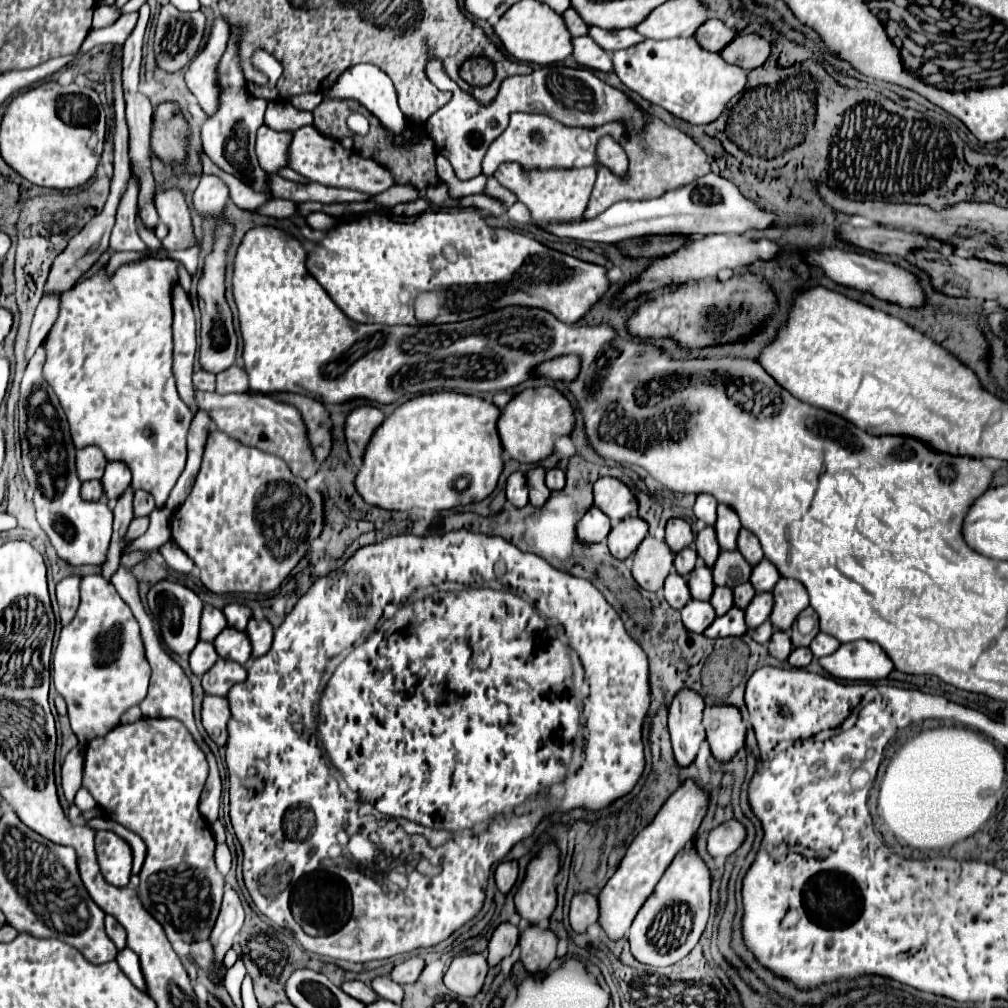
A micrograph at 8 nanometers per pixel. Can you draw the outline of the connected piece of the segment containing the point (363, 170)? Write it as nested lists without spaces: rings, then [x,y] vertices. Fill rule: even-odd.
[[[302,126],[294,132],[294,140],[290,144],[290,168],[298,174],[306,176],[310,182],[318,182],[334,188],[350,188],[368,194],[380,194],[396,184],[390,170],[382,168],[376,160],[358,156],[354,150],[344,148],[338,140],[322,136],[314,126]]]

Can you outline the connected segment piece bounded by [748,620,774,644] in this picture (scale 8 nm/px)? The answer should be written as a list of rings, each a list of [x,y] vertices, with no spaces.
[[[766,620],[766,624],[762,624],[762,626],[758,626],[758,628],[748,630],[748,636],[750,636],[750,638],[754,638],[756,642],[760,642],[760,644],[766,644],[766,642],[770,640],[772,632],[774,632],[774,626],[772,626],[772,622],[770,622],[770,620]]]

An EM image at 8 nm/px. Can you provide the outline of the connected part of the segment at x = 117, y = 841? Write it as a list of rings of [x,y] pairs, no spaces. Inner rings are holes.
[[[114,832],[96,834],[96,852],[102,876],[114,886],[126,886],[132,876],[132,848]]]

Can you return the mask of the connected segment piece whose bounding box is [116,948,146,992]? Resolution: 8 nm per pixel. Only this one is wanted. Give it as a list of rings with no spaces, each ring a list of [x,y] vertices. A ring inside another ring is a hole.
[[[124,948],[122,952],[118,952],[116,962],[120,964],[122,972],[132,980],[132,984],[138,984],[138,988],[142,992],[146,992],[146,982],[144,982],[144,976],[142,976],[142,970],[140,970],[138,954],[134,954],[130,948]]]

